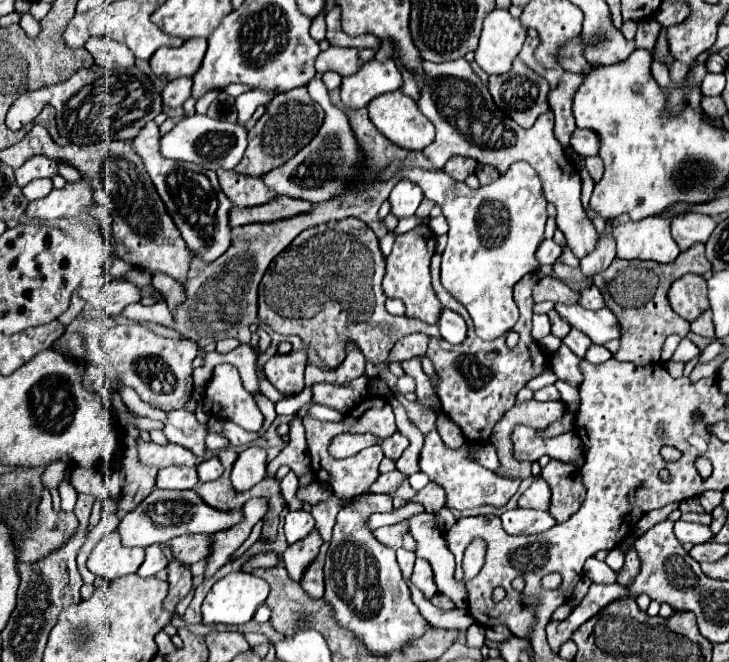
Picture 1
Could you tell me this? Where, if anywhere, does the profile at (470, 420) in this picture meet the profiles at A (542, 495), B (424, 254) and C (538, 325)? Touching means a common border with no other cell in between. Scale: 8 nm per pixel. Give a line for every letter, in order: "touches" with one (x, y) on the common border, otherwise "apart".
A: apart
B: touches (431, 283)
C: touches (531, 328)

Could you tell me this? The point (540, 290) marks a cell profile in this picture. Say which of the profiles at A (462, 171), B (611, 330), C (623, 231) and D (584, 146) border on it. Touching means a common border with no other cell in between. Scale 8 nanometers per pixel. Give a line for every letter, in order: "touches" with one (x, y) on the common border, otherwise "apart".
A: apart
B: touches (566, 303)
C: apart
D: apart

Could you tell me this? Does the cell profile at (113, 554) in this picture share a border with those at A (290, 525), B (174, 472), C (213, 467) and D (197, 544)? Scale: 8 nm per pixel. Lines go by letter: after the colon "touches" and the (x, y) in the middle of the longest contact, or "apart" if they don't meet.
A: apart
B: apart
C: apart
D: apart

